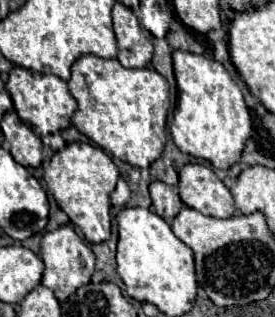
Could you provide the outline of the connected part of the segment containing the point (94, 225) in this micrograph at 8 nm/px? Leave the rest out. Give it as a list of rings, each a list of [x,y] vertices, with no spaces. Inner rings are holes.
[[[73,142],[59,150],[49,168],[45,170],[43,180],[47,182],[51,194],[55,196],[59,208],[69,216],[69,220],[81,228],[83,236],[91,244],[105,242],[111,232],[111,192],[115,190],[119,178],[119,170],[113,160],[97,146],[87,142]]]

